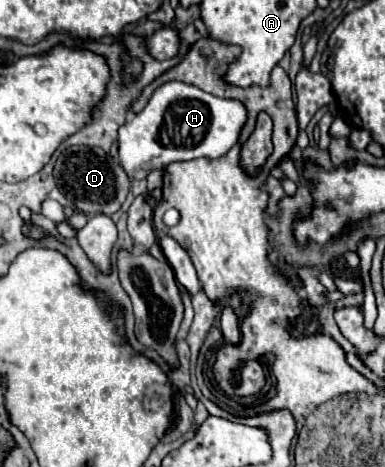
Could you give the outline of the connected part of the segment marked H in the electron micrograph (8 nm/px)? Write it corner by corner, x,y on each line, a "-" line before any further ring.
180,81
164,83
152,93
144,111
140,111
132,123
126,123
118,129
120,163
130,179
144,179
152,169
164,169
168,163
174,163
174,161
188,161
196,157
210,157
210,159
222,157
238,143
242,127
246,125
246,119
248,119
248,111
240,101
220,99
194,85
186,85

